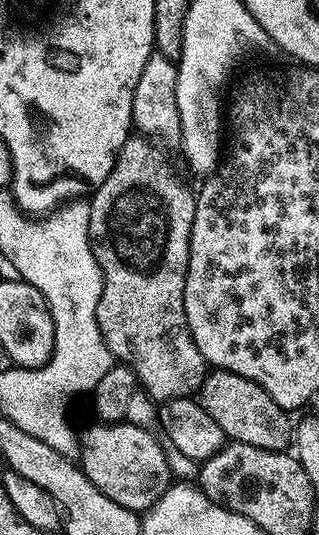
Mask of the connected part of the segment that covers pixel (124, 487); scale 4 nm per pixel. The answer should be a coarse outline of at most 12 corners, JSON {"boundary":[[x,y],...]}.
{"boundary":[[94,423],[83,473],[117,506],[146,513],[173,483],[154,431]]}

